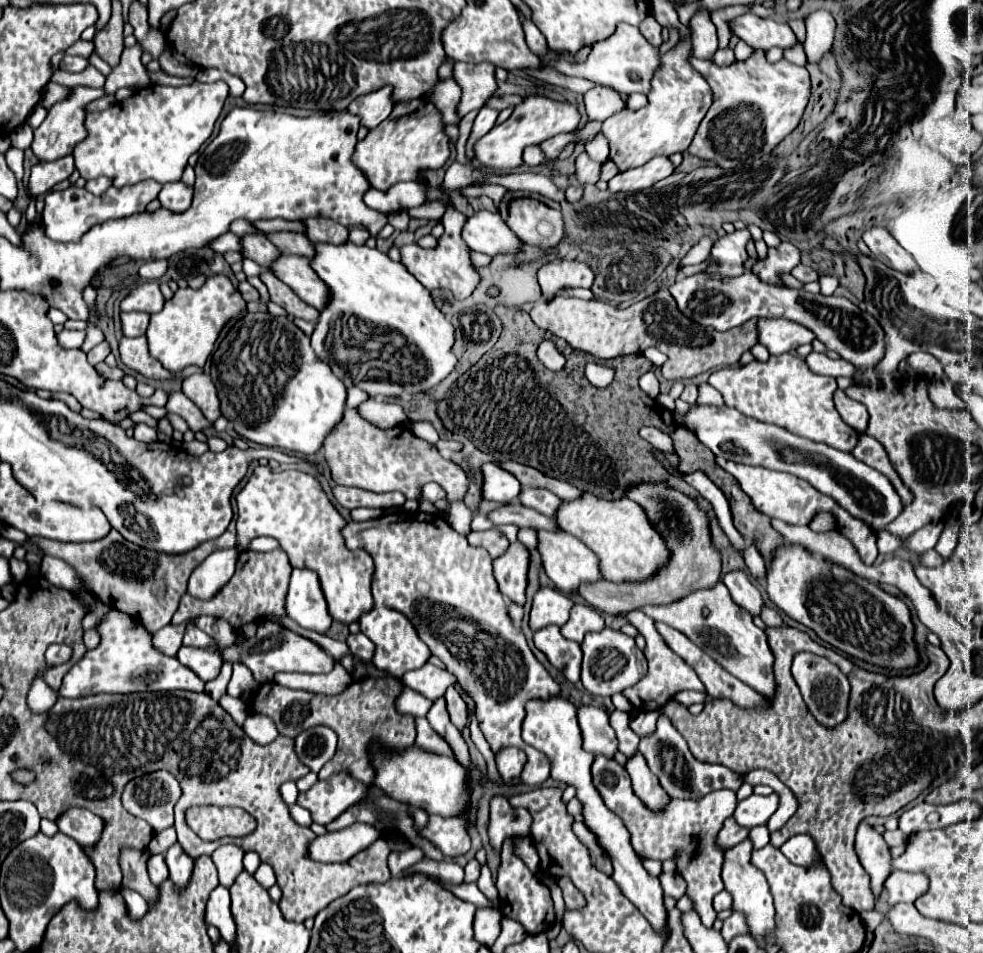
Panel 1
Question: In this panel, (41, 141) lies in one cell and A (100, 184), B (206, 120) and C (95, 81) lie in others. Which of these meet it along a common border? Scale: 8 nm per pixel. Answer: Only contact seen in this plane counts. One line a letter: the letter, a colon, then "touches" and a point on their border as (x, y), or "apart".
A: apart
B: touches (86, 133)
C: touches (87, 86)

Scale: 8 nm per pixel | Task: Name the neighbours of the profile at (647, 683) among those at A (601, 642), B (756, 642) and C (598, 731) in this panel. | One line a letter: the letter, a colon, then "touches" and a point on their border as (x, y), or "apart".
A: touches (641, 677)
B: touches (649, 616)
C: apart

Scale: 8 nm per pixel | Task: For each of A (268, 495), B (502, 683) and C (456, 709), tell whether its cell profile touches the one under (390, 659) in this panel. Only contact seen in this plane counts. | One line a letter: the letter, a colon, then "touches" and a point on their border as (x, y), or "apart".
A: touches (365, 613)
B: touches (410, 623)
C: apart

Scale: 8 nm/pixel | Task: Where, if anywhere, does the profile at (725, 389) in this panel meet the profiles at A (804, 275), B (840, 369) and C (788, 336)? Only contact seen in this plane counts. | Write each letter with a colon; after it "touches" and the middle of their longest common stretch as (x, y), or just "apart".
A: apart
B: touches (816, 372)
C: touches (782, 353)

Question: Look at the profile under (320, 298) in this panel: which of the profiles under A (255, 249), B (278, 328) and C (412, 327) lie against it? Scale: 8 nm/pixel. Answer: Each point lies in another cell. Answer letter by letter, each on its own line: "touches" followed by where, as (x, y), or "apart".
A: touches (274, 262)
B: apart
C: touches (322, 281)

